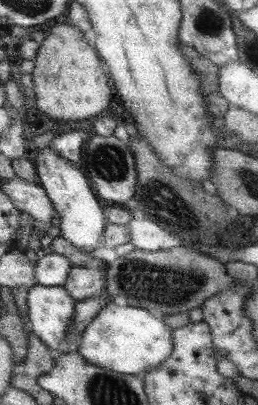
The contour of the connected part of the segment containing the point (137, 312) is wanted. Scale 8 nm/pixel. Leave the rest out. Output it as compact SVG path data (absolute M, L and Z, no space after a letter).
M108 304L84 329L78 351L97 367L127 375L143 375L159 367L173 353L172 328L160 317L142 307Z

